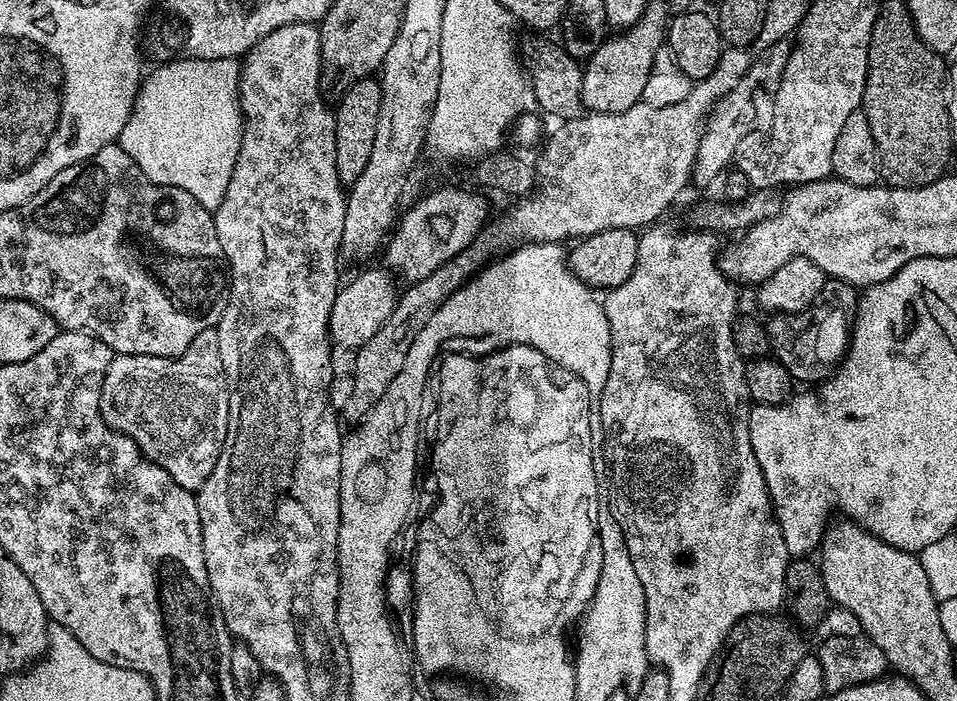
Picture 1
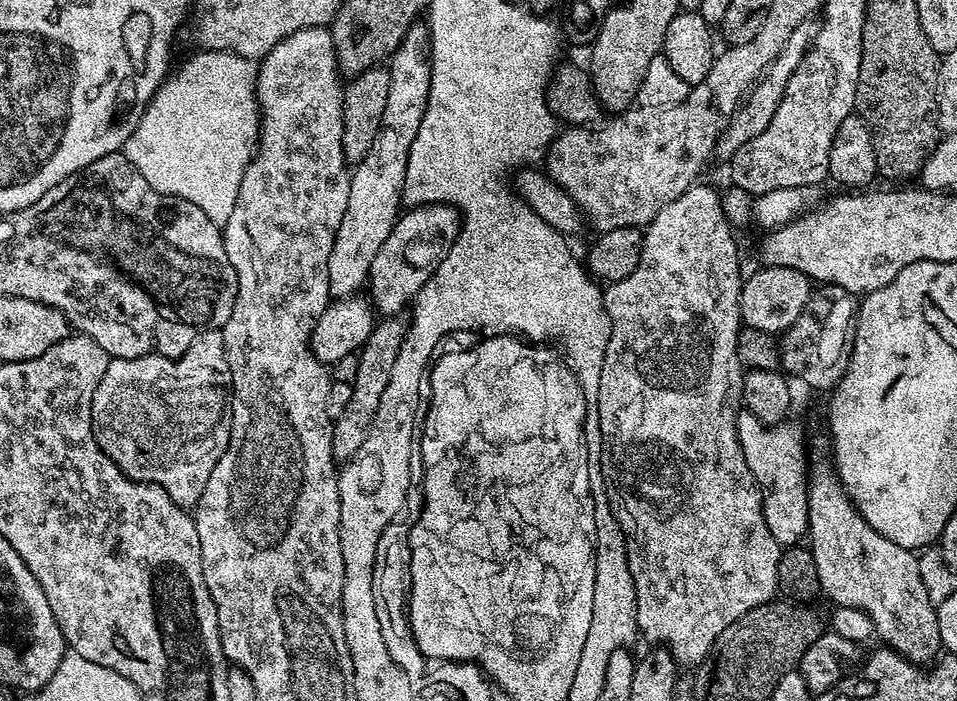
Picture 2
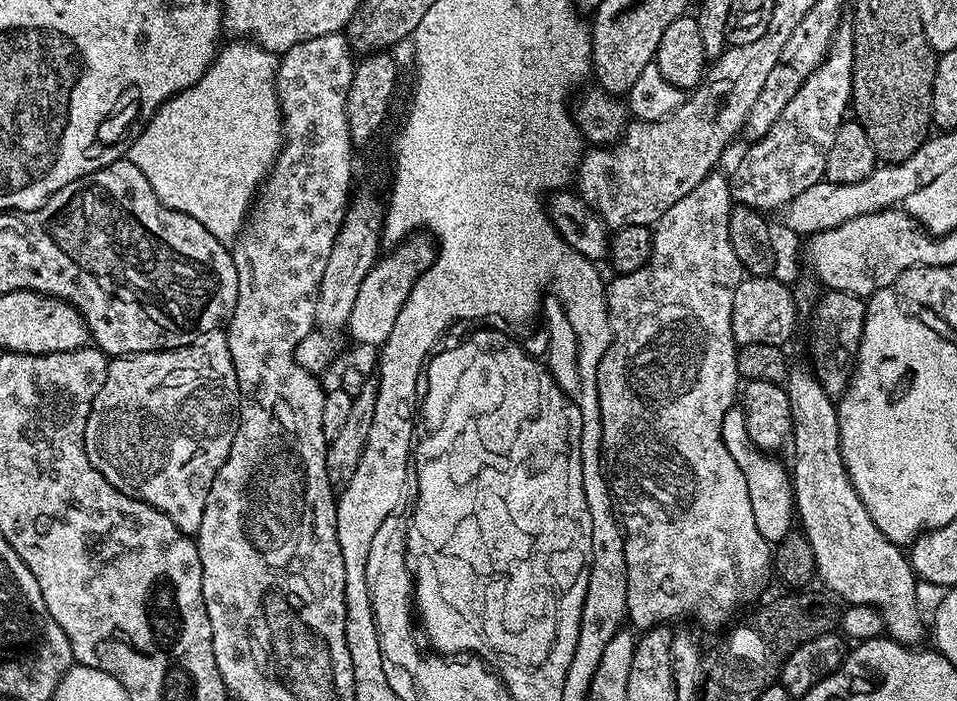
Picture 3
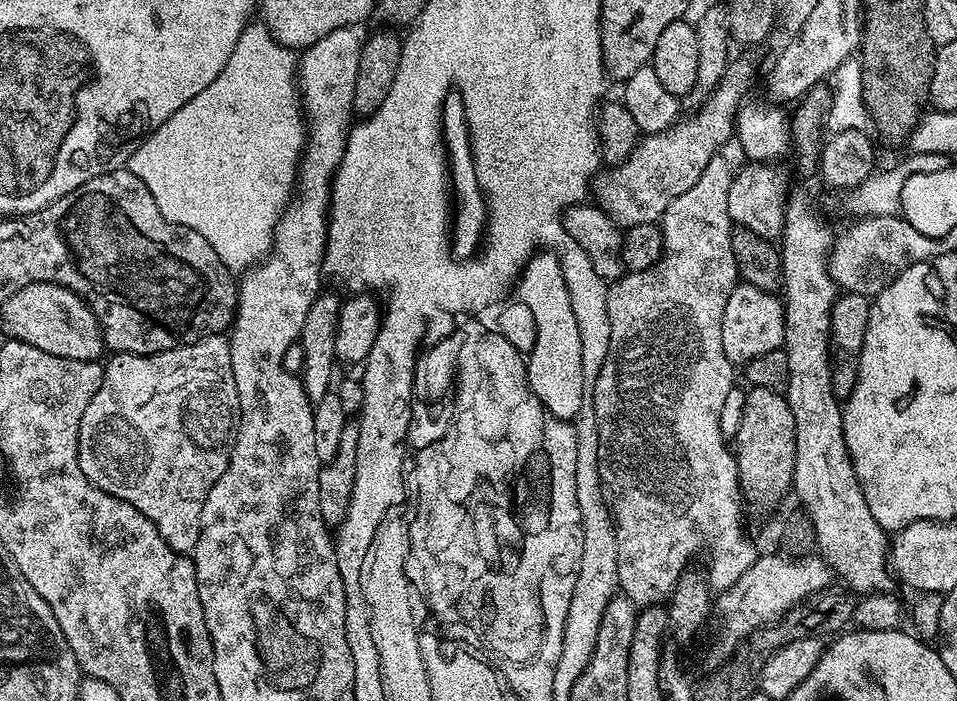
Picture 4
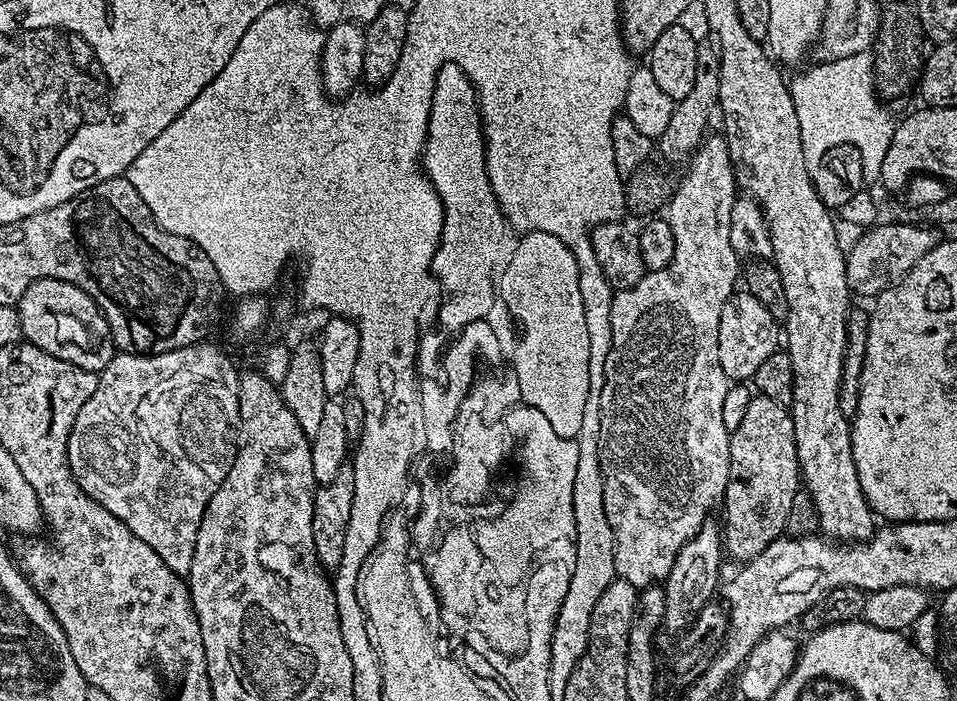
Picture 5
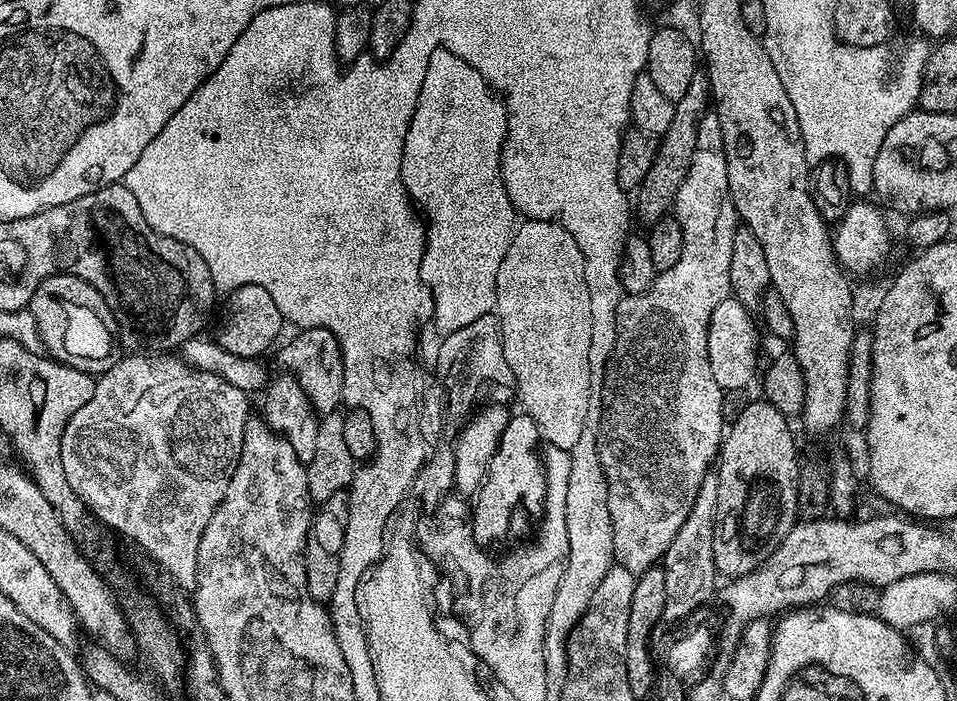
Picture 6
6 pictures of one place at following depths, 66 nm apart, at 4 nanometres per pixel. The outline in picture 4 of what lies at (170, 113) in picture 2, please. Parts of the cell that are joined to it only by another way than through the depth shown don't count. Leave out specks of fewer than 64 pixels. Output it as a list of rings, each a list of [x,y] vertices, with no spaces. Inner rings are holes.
[[[267,23],[247,24],[238,46],[234,46],[234,54],[230,54],[230,62],[222,66],[222,74],[151,132],[130,154],[126,165],[129,172],[146,182],[146,190],[150,190],[158,210],[162,210],[162,218],[198,230],[233,274],[243,273],[268,255],[276,223],[292,203],[298,165],[306,147],[306,117],[294,79],[298,56],[272,35],[273,29]]]

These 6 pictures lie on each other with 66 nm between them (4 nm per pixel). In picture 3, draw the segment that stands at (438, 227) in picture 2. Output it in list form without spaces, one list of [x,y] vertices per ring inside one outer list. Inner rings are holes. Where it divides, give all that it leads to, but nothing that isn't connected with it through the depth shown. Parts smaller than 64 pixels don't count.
[[[424,234],[409,235],[403,242],[388,250],[392,252],[385,251],[366,274],[366,278],[362,278],[362,287],[358,289],[358,298],[354,298],[354,308],[350,310],[346,325],[346,332],[358,343],[379,346],[386,342],[390,330],[394,330],[394,322],[408,303],[412,285],[435,262],[438,252],[433,241],[420,235]]]

